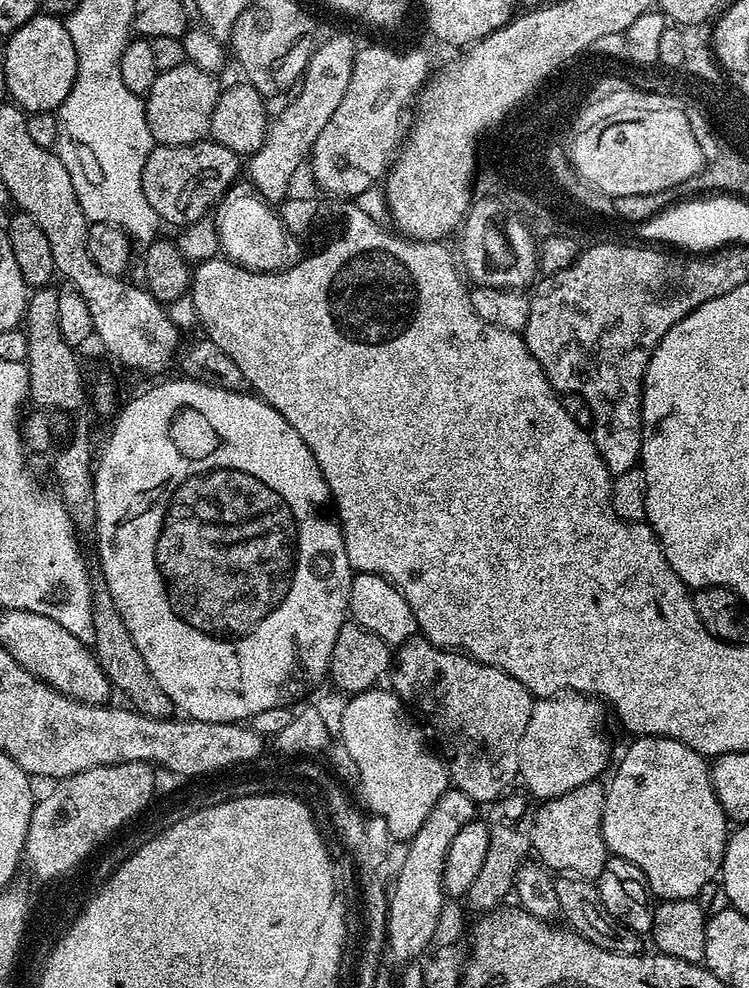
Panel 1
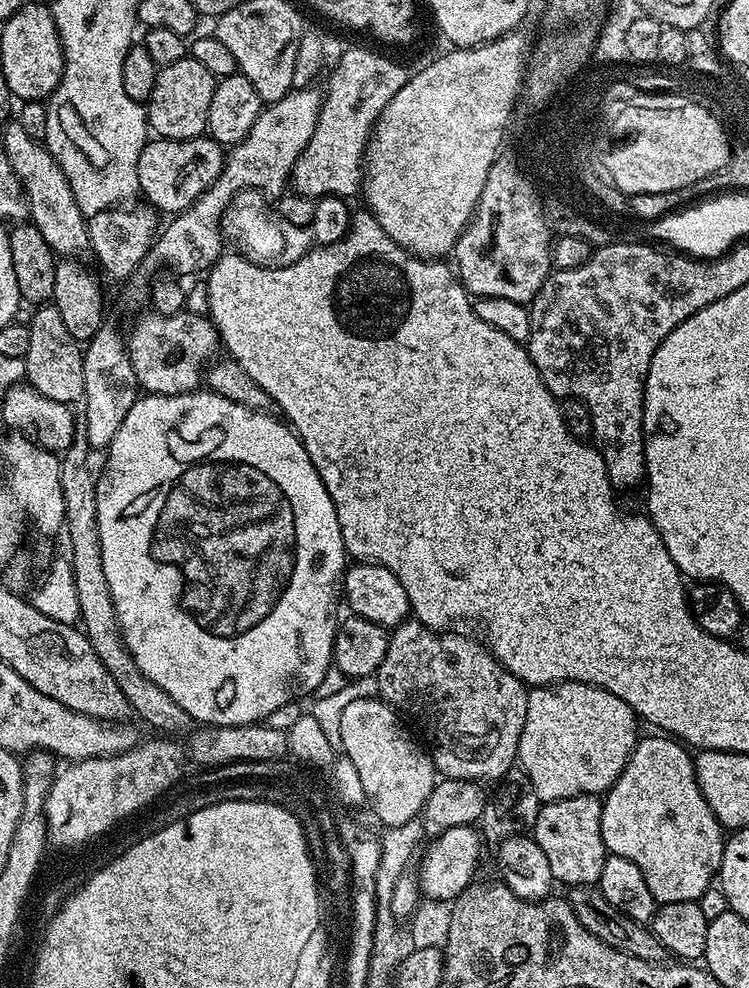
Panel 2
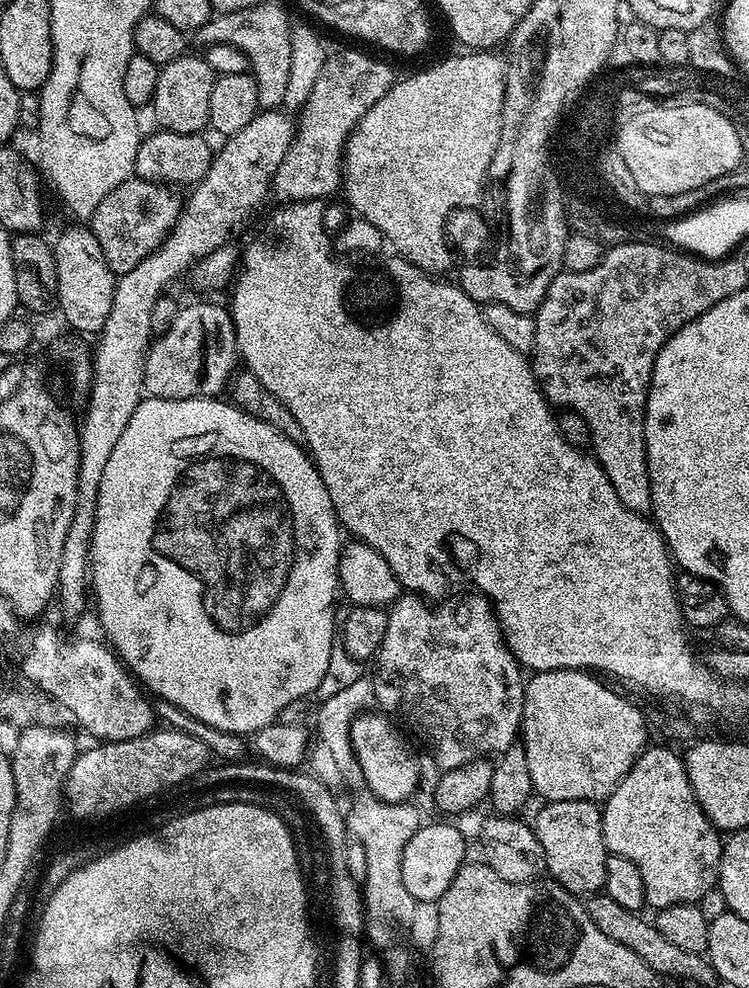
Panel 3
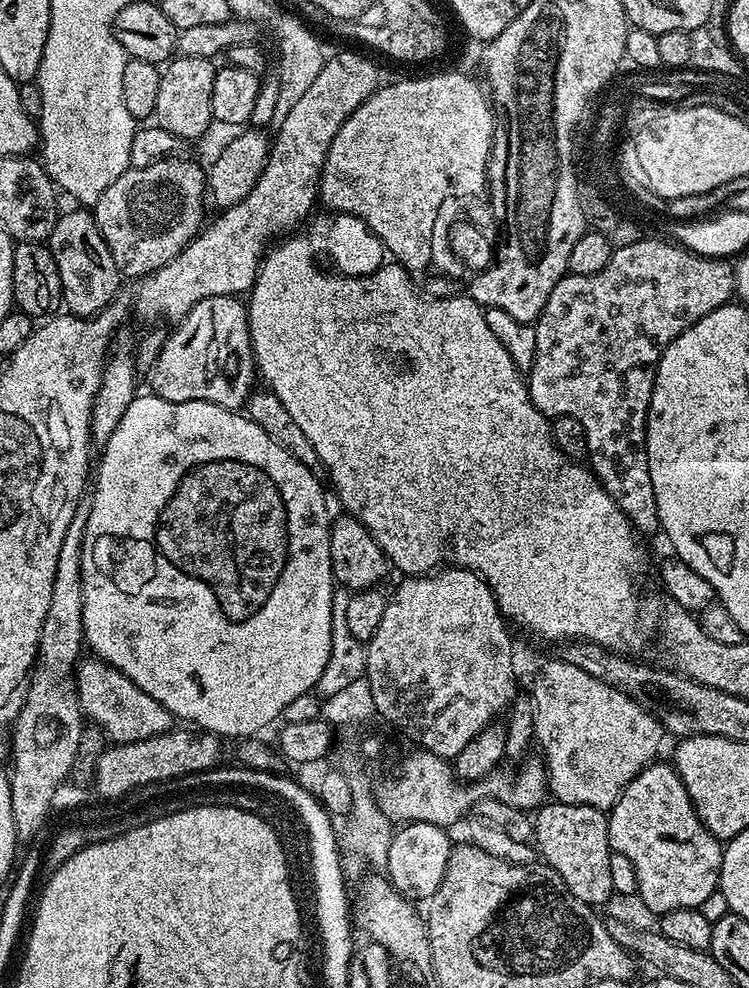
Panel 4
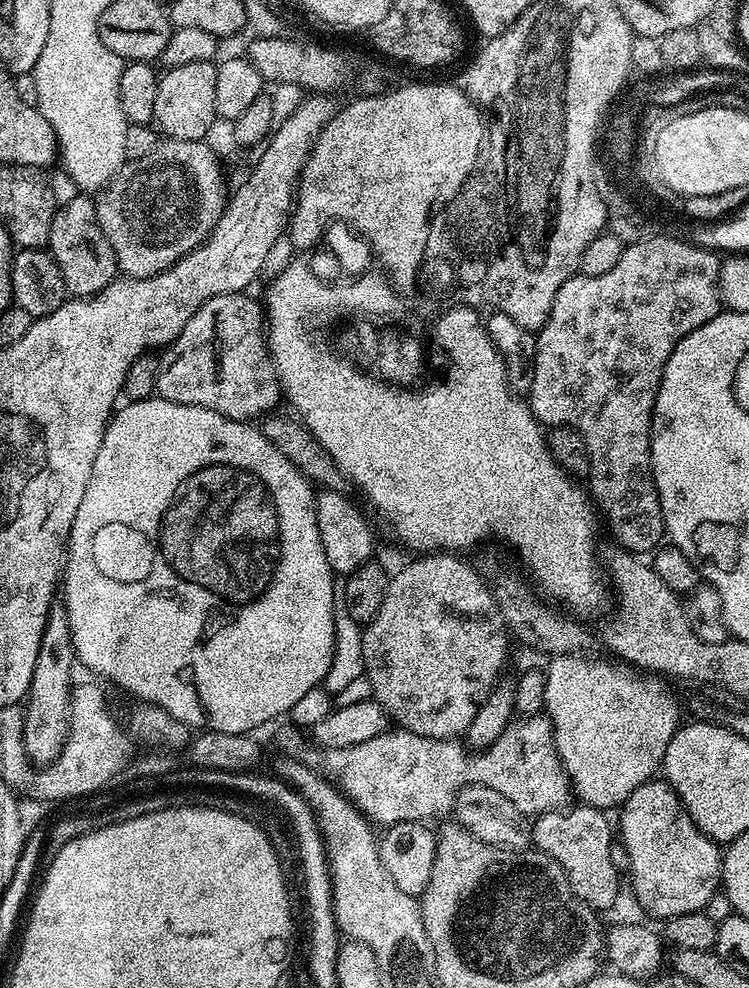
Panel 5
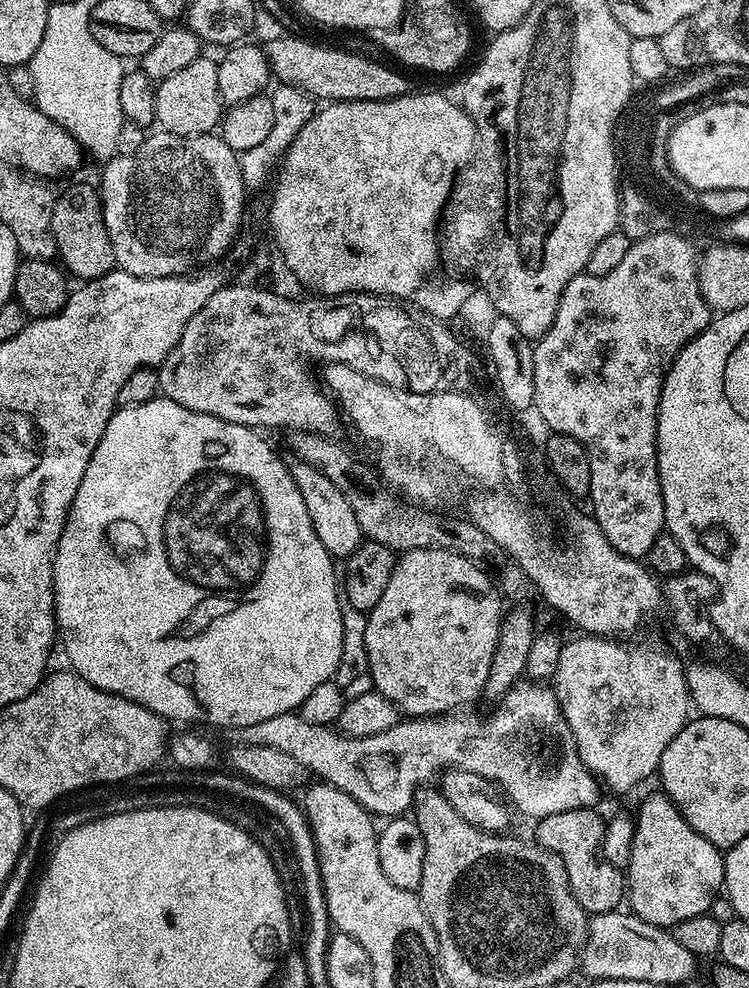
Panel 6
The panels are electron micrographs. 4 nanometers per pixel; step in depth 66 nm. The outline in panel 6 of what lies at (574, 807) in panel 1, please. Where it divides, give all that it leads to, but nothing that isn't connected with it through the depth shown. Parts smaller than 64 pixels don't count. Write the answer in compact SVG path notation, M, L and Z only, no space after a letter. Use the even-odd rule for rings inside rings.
M596 808L562 810L562 814L550 814L535 825L535 843L562 858L570 890L588 914L617 911L626 900L625 873L606 862L604 855L600 853L606 820L598 813Z

